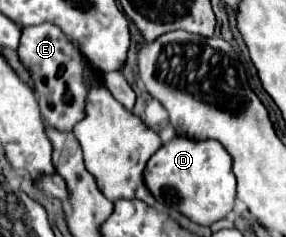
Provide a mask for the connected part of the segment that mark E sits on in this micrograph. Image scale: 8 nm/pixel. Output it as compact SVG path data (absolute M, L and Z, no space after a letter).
M50 22L22 28L20 46L16 52L24 68L30 72L34 90L38 92L44 122L58 132L72 132L74 126L86 116L86 98L90 94L92 82L104 82L104 76L94 68L92 74L86 76L86 60L82 52L74 44L70 44L66 34L58 26Z

